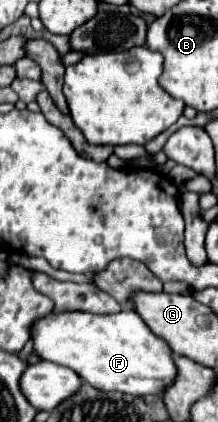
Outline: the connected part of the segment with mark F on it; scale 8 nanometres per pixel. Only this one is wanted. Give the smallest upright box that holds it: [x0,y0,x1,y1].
[31,310,175,396]

